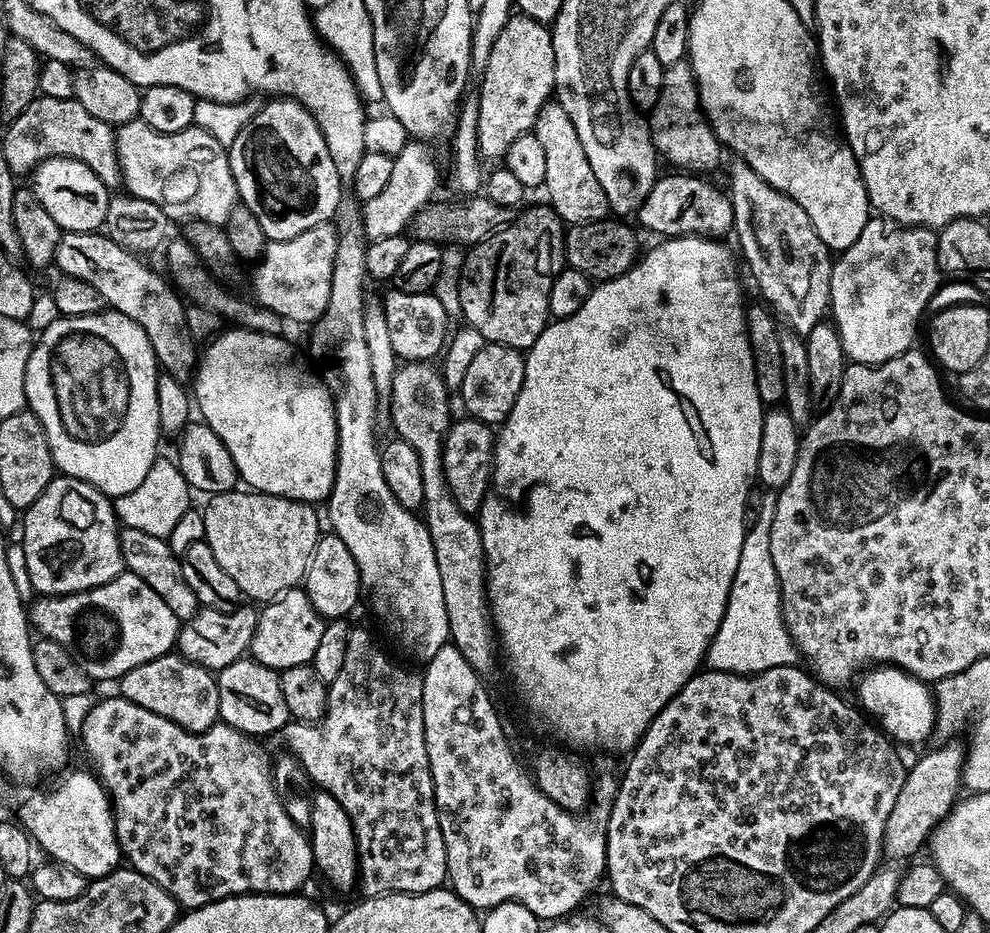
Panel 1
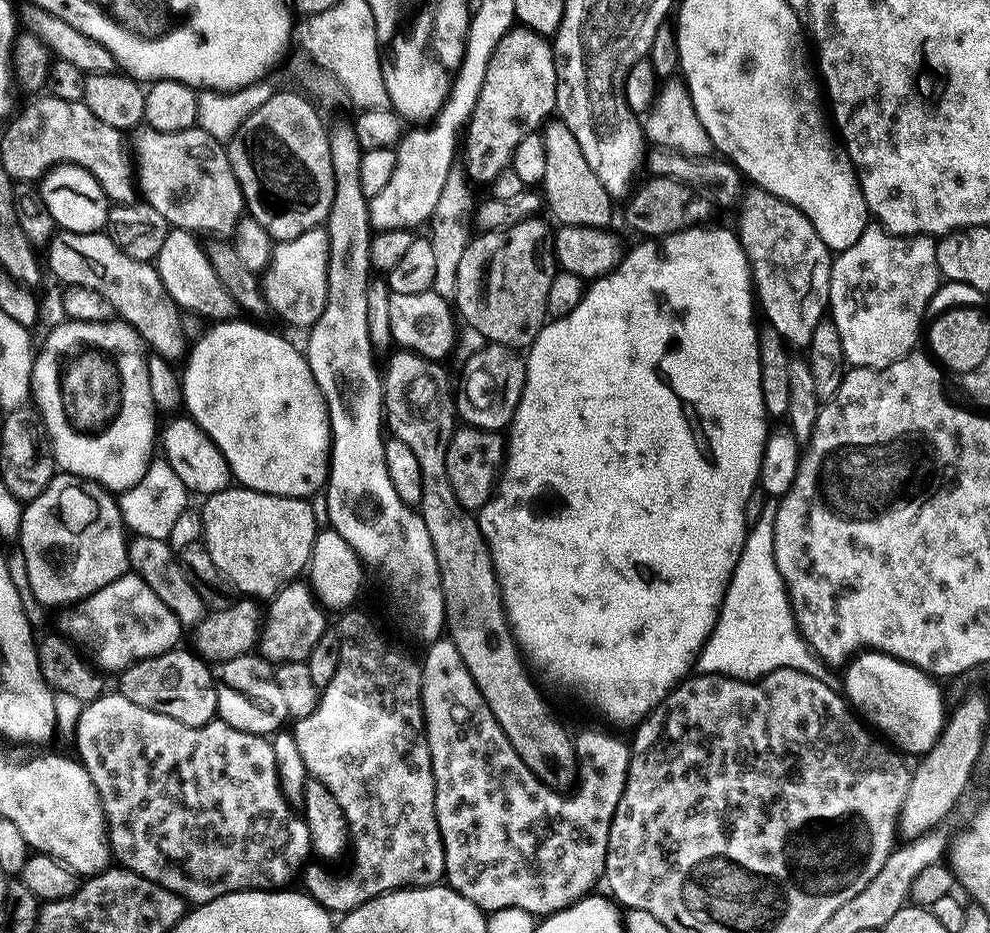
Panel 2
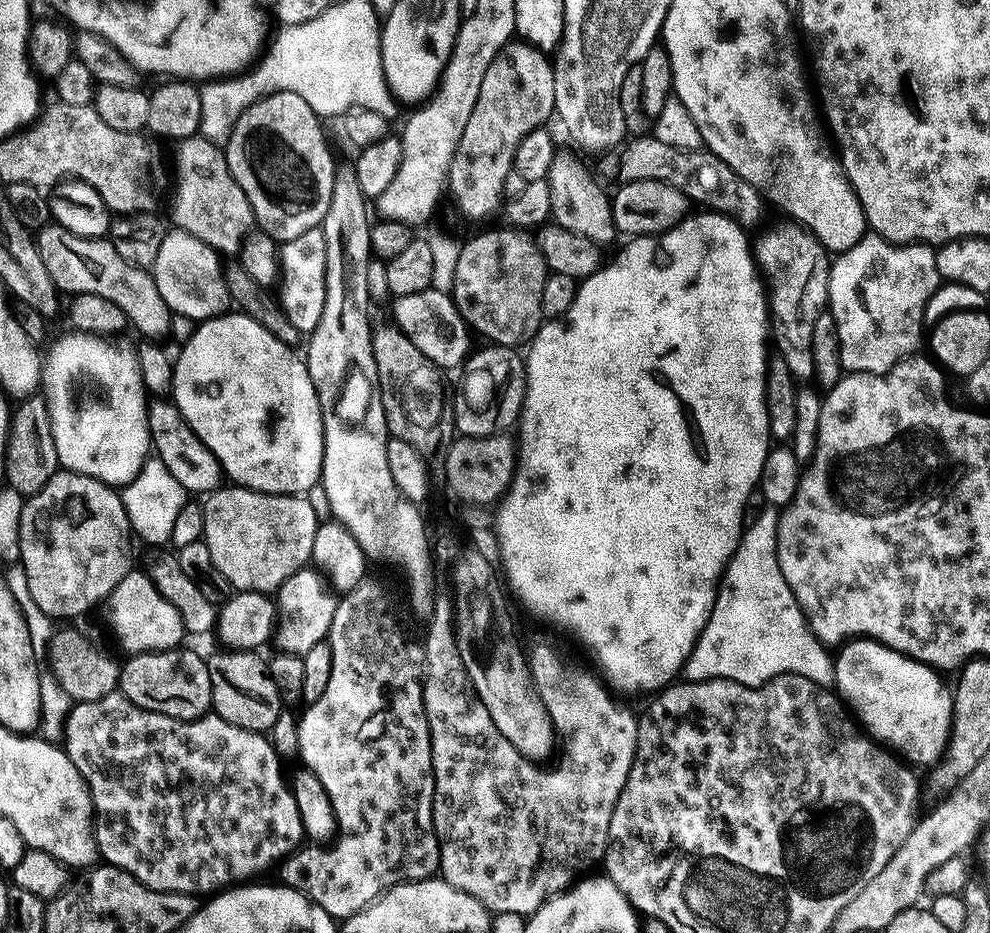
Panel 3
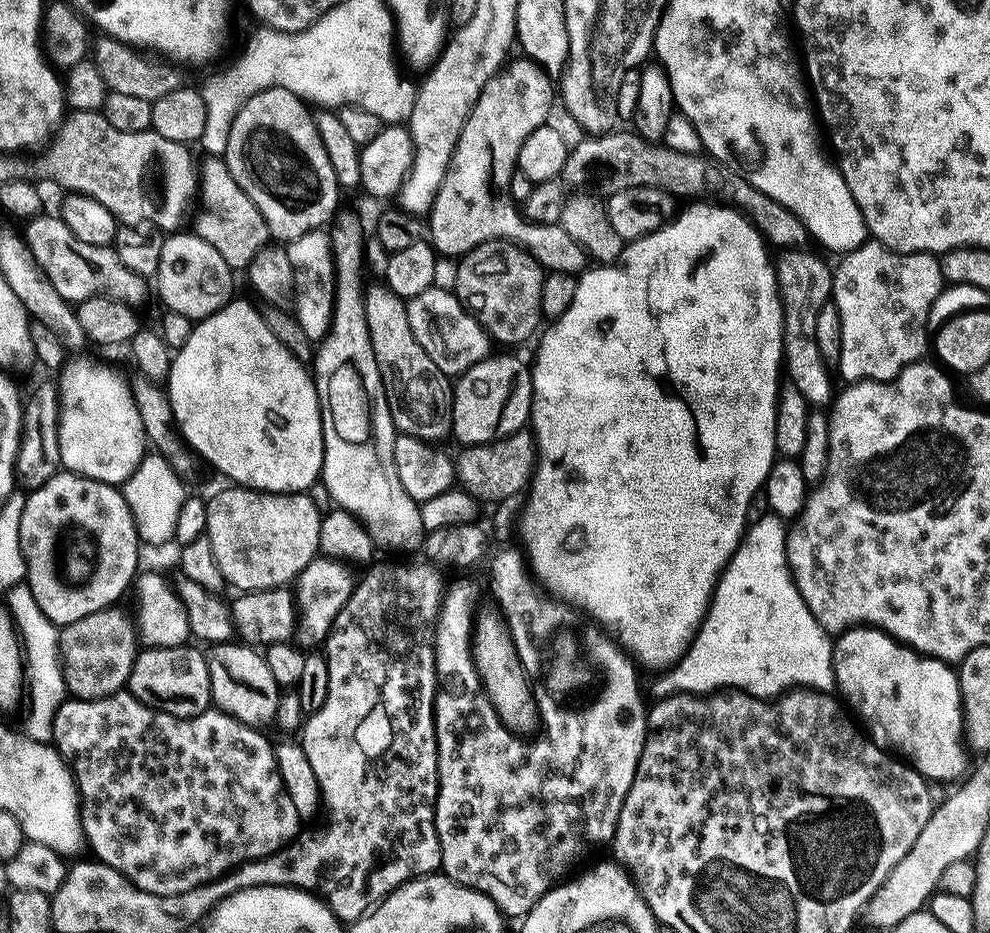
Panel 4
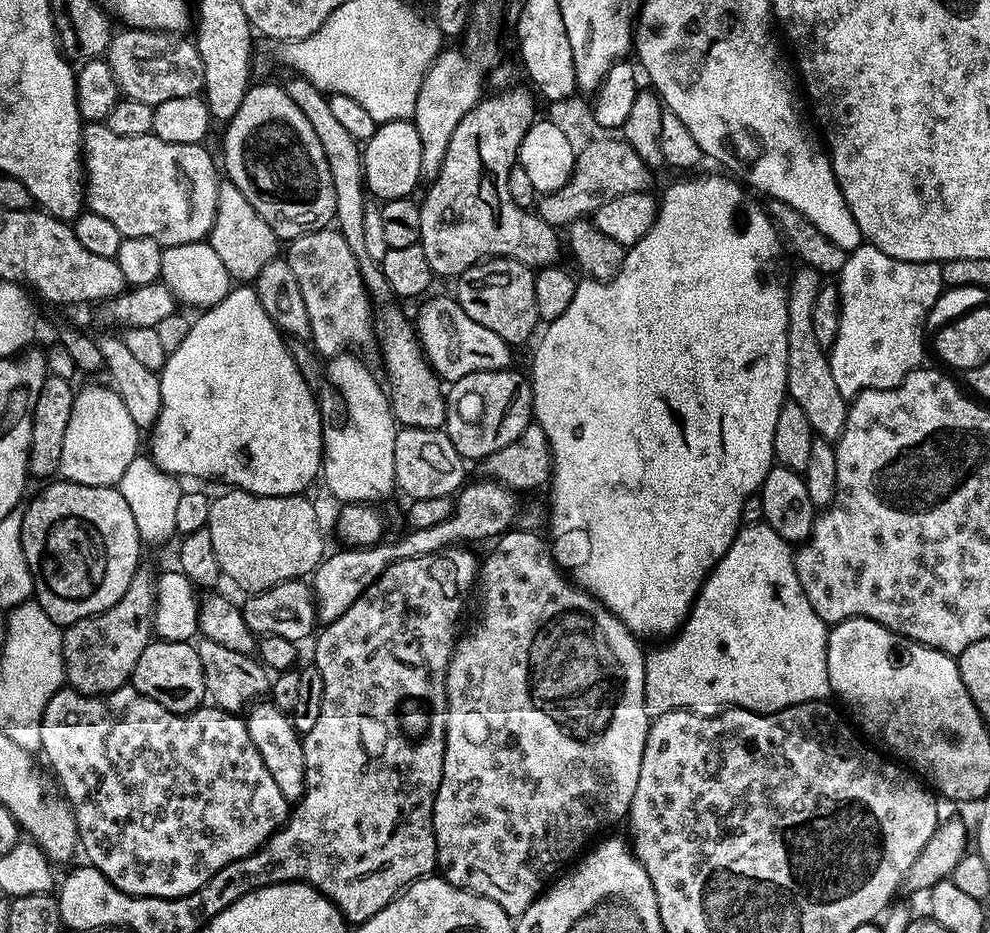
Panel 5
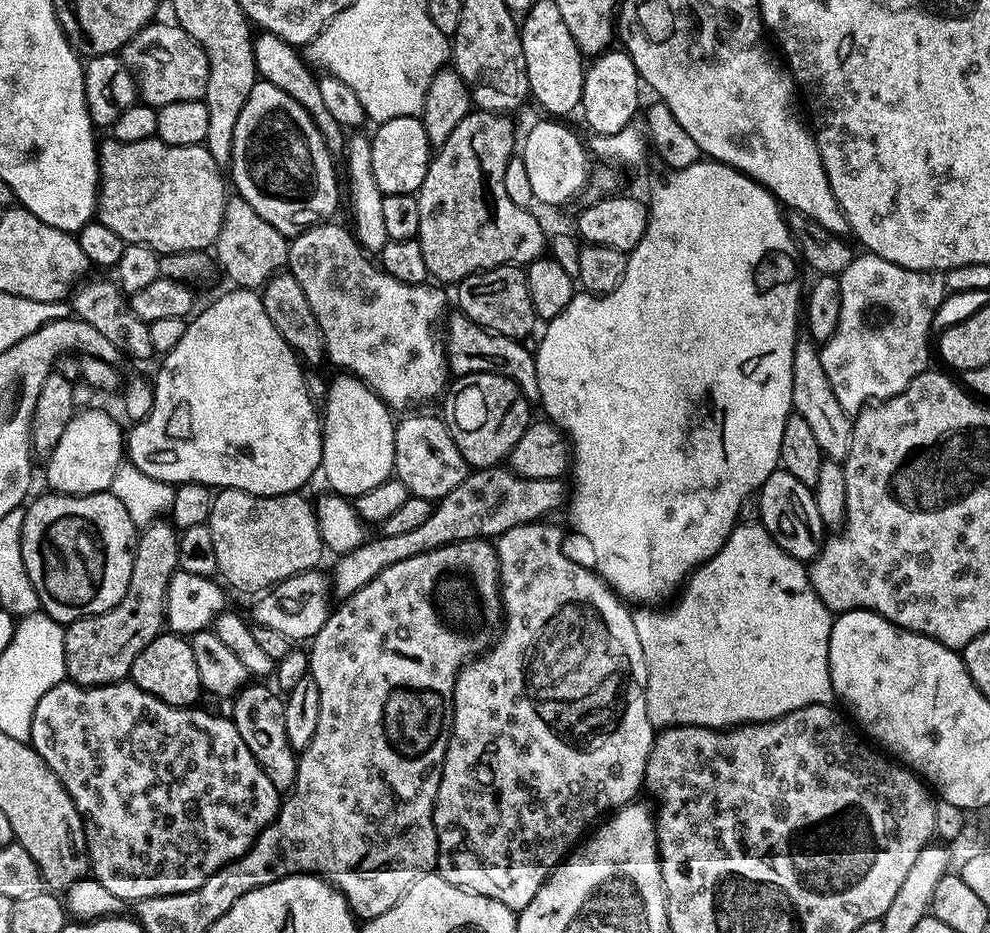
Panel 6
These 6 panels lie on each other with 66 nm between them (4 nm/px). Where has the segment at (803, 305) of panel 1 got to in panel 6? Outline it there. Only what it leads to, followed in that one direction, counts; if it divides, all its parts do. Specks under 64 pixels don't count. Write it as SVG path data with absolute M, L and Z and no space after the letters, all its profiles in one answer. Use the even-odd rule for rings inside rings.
M808 338L796 341L792 367L792 407L795 415L806 418L806 423L809 424L814 439L818 441L821 453L827 459L842 462L848 457L853 421L849 413L844 412L842 406L838 406L834 390L830 390L830 378L826 378L826 370L822 370L820 348Z

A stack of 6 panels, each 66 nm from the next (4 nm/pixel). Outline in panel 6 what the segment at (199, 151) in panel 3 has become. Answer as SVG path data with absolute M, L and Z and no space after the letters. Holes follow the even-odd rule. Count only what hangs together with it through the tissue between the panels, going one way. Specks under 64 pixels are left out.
M238 194L225 203L224 221L214 245L214 253L220 259L224 272L238 288L263 289L270 277L276 275L288 263L289 237L284 236L270 222L266 222Z

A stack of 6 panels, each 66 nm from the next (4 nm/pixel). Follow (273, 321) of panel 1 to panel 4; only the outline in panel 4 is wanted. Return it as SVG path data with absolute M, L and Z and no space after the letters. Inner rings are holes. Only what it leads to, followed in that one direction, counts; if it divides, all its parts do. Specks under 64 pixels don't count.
M182 230L165 237L154 288L158 290L167 311L182 314L193 322L199 322L216 313L232 298L229 292L234 286L234 270L214 246L194 232Z

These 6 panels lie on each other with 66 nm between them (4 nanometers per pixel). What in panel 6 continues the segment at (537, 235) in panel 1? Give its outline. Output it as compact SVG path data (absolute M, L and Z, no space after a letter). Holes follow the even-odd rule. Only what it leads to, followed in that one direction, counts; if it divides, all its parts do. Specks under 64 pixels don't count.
M503 264L497 268L487 268L485 272L476 272L455 285L456 300L460 303L459 311L487 332L494 332L498 336L508 336L512 340L520 340L532 332L532 327L538 324L536 311L532 309L528 278L523 267L515 264Z

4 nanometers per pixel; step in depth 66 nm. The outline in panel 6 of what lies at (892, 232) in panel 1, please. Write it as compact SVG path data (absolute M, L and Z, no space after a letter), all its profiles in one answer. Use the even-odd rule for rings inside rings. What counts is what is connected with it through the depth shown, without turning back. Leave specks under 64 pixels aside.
M871 254L853 255L839 278L842 318L838 330L820 348L820 357L838 406L855 414L873 402L901 396L915 376L929 367L928 335L933 335L935 312L945 300L946 289L942 272L910 270Z

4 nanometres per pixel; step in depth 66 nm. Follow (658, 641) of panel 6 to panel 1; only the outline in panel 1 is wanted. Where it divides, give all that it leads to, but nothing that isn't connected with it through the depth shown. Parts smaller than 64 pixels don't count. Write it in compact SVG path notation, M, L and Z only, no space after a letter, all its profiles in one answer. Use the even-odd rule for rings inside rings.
M768 500L768 504L762 504L761 512L754 516L744 533L738 570L726 602L726 614L706 653L706 664L711 671L751 674L797 663L796 643L784 625L780 583L774 570L774 558L770 558L770 526L773 522L772 500Z

